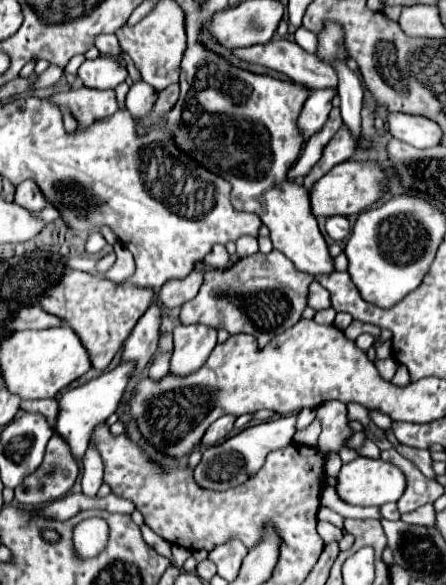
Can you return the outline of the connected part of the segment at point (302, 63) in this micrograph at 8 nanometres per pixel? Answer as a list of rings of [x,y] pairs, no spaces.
[[[274,39],[270,43],[264,43],[264,45],[252,45],[252,47],[244,47],[244,49],[236,49],[234,55],[238,59],[244,59],[248,63],[260,63],[264,67],[270,67],[274,71],[280,71],[280,73],[286,73],[292,81],[296,83],[302,83],[306,89],[322,89],[322,87],[328,87],[328,89],[336,89],[338,85],[338,75],[336,71],[332,69],[332,65],[320,61],[316,55],[310,55],[306,53],[298,43],[290,43],[286,39]]]

